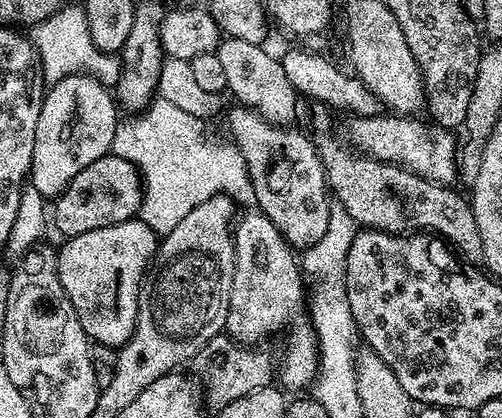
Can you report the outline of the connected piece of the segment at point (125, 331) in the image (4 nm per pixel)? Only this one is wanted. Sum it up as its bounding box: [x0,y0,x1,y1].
[56,217,158,349]

